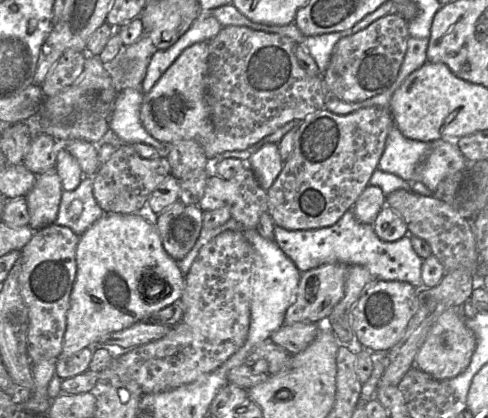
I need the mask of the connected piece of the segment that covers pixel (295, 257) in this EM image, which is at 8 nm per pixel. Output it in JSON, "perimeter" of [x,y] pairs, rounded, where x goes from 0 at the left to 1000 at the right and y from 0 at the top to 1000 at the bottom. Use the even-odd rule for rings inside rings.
{"perimeter":[[[723,502],[676,548],[592,553],[564,541],[564,579],[619,656],[666,632],[736,634],[752,641],[775,672],[824,675],[863,703],[873,699],[871,627],[850,600],[848,572],[834,565],[814,586],[791,586],[770,562],[766,541],[740,536]]]}

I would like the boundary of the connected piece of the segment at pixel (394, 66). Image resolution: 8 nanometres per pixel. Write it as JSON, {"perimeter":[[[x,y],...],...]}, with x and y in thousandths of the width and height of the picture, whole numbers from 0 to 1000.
{"perimeter":[[[809,26],[777,43],[746,72],[699,91],[662,177],[678,232],[725,246],[791,218],[816,182],[838,91],[836,50]]]}

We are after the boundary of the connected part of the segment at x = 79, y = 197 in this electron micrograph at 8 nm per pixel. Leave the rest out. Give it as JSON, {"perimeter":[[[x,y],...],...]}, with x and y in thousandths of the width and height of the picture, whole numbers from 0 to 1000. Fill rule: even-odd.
{"perimeter":[[[170,421],[156,452],[129,455],[111,533],[137,541],[154,560],[166,565],[211,512],[213,505],[191,467],[189,423]]]}

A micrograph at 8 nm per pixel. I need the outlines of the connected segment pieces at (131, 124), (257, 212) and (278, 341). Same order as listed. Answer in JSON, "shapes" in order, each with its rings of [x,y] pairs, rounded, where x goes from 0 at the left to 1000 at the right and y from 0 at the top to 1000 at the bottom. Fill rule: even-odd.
{"shapes":[[[[279,213],[248,215],[230,254],[225,311],[252,344],[295,342],[338,366],[340,347],[320,335],[291,299],[287,261],[295,225]]],[[[504,395],[467,431],[432,416],[406,495],[418,507],[463,495],[502,545],[525,545],[533,517],[549,507],[549,467]]],[[[605,773],[580,778],[557,801],[555,816],[594,849],[609,849],[637,828],[656,799],[650,778]]]]}

